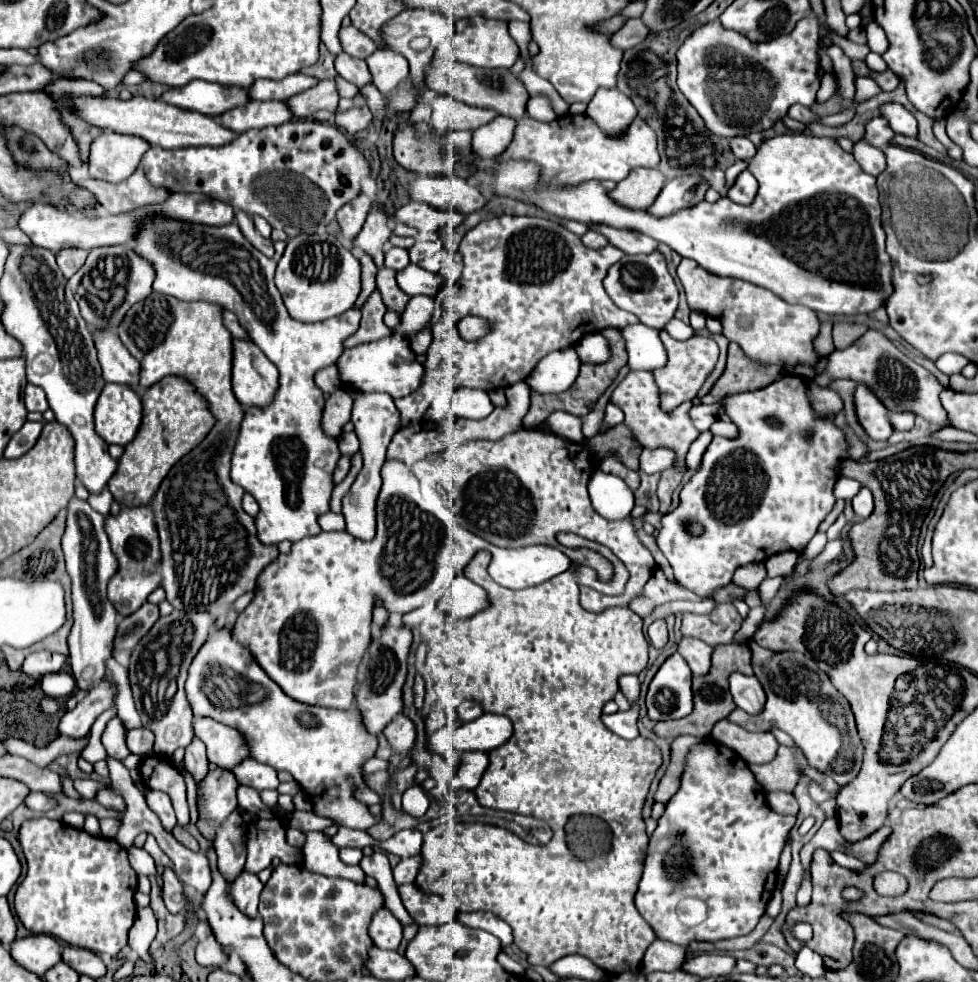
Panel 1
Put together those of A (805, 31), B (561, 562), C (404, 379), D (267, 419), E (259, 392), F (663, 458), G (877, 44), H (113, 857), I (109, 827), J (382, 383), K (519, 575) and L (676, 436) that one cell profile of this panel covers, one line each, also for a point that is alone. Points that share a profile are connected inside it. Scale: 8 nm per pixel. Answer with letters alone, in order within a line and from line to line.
A
B K
C J
D
E
F
G
H
I
L

